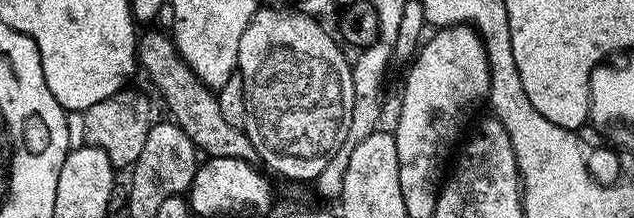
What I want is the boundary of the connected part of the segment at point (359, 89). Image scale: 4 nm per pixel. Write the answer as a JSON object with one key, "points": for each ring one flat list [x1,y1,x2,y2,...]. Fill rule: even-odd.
{"points":[[382,39,371,43,365,49,360,50,351,61,351,83,354,84,354,107,351,109,350,126,347,129,346,139,337,151,331,155,327,167,319,171,315,182,315,188,325,197,340,198,343,191,343,179,347,172,348,160,359,143,371,136,379,129,381,121,381,92,385,89,385,76,389,73,389,64,394,64,393,41]]}

